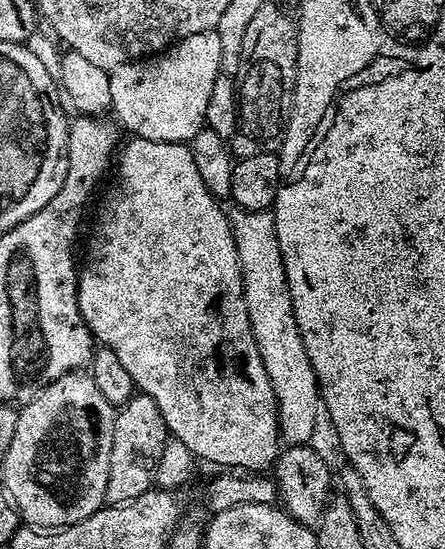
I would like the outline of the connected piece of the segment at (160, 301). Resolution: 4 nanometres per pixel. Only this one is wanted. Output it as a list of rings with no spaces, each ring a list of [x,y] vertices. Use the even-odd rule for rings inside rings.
[[[138,137],[128,141],[114,166],[116,183],[96,210],[88,251],[84,258],[82,254],[76,280],[80,315],[93,339],[118,356],[135,389],[158,404],[169,435],[182,440],[193,456],[220,466],[216,468],[267,471],[278,457],[276,397],[250,328],[229,215],[198,176],[185,143]]]

